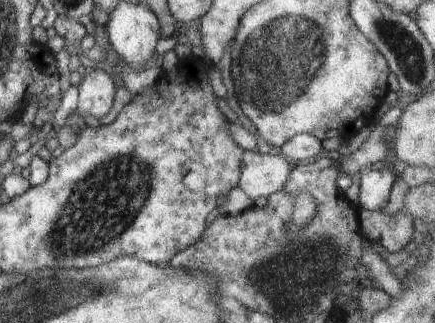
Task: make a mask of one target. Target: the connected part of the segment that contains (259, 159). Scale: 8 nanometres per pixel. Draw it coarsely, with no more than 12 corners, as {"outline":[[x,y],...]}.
{"outline":[[243,151],[239,187],[252,199],[281,191],[292,163]]}

